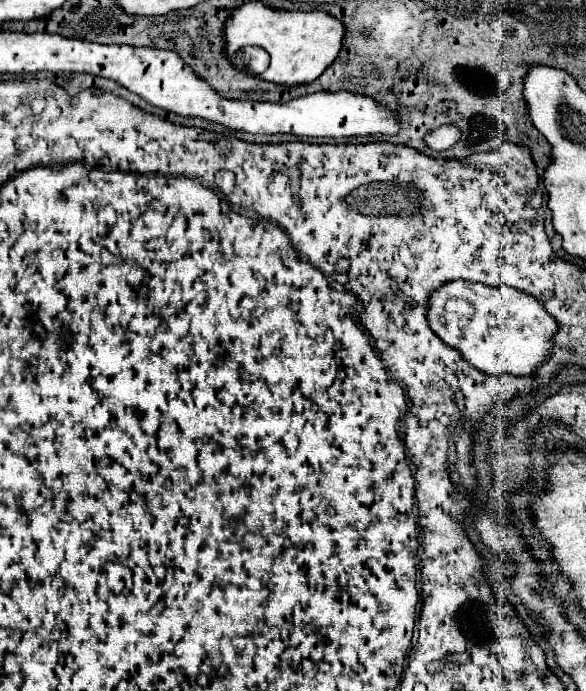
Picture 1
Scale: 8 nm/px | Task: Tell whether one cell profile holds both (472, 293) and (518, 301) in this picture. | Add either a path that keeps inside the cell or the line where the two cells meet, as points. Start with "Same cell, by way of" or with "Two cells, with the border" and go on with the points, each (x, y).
Same cell, by way of (483, 304)

